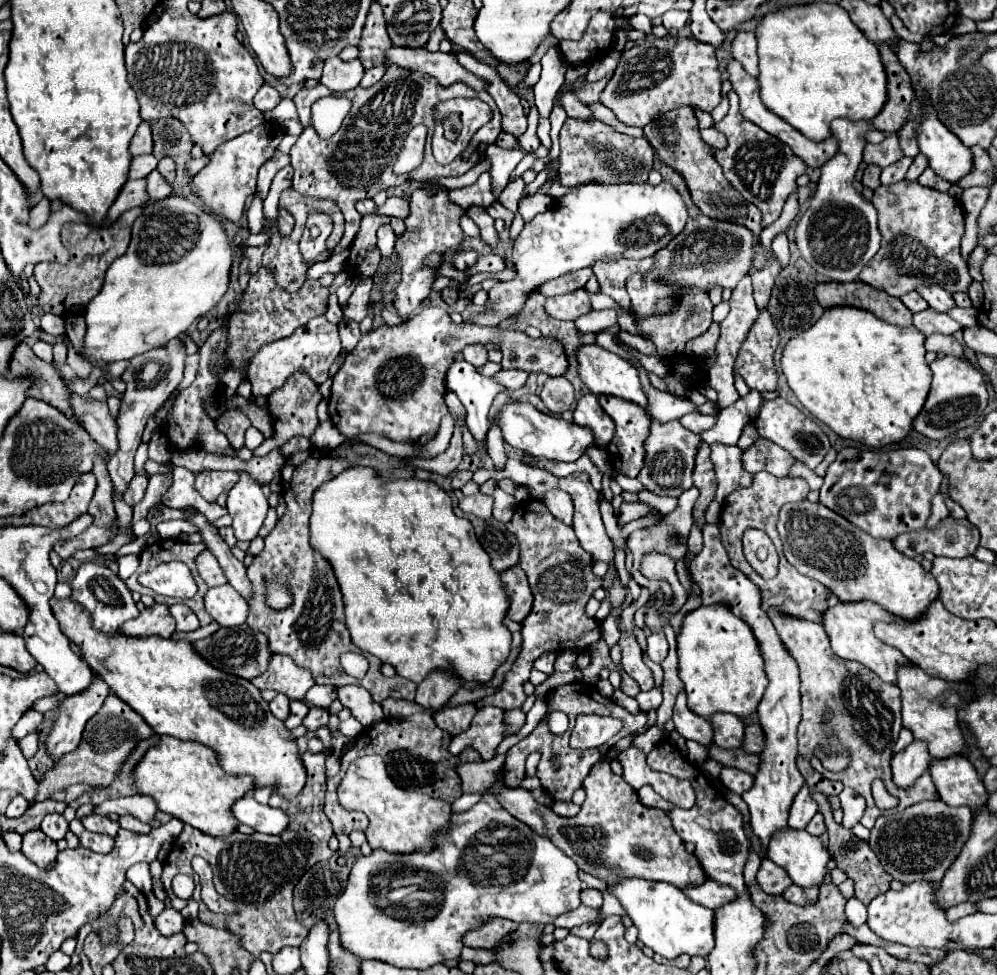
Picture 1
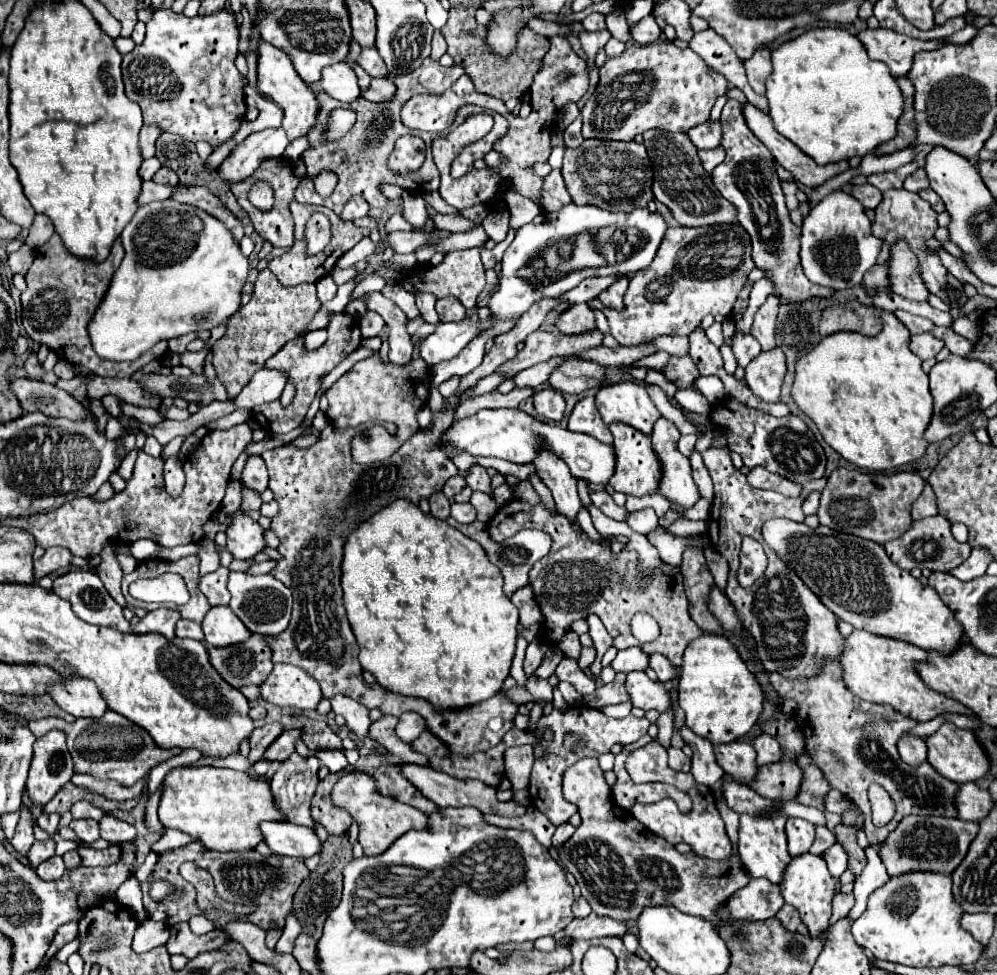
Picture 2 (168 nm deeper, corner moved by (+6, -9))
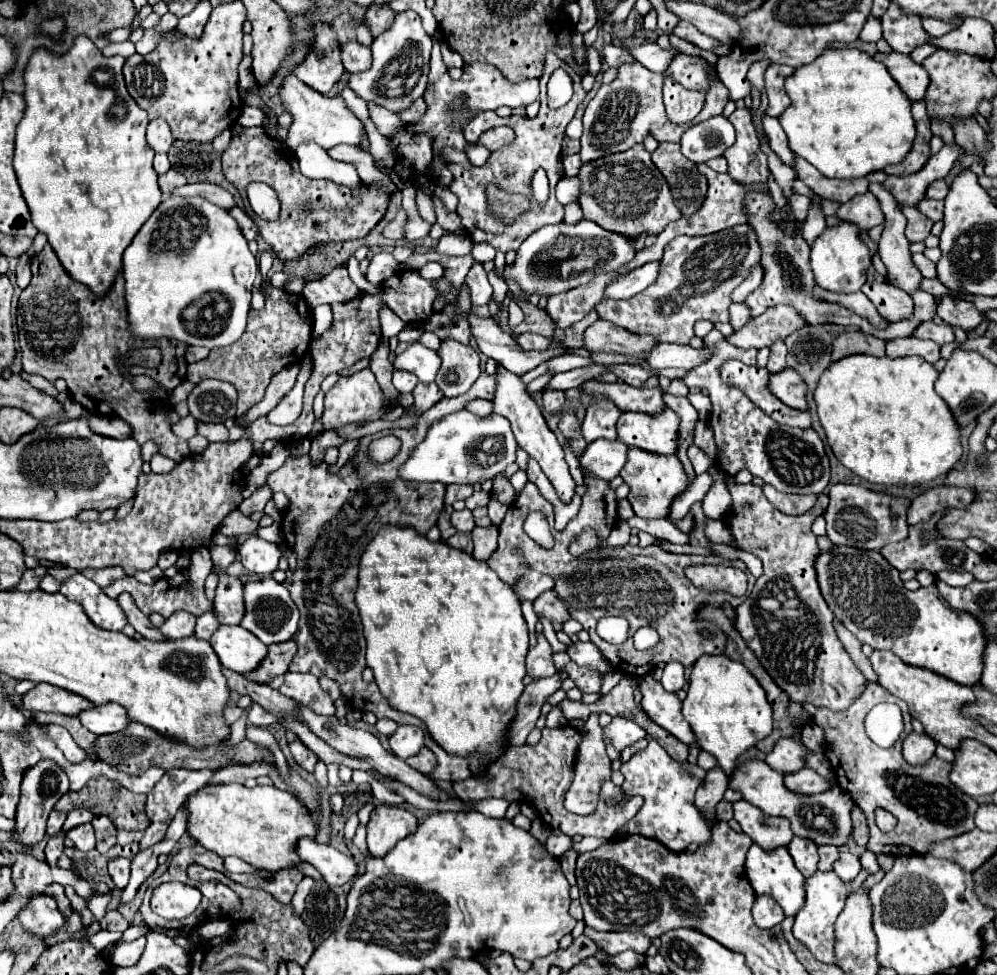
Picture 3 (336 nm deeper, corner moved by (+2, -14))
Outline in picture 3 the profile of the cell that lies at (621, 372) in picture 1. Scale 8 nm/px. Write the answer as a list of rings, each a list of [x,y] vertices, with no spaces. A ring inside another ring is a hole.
[[[664,409],[664,413],[660,415],[624,413],[618,419],[618,439],[628,447],[656,455],[676,455],[678,415],[672,409]]]

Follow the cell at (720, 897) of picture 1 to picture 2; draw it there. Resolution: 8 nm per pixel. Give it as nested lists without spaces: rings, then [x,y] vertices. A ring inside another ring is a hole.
[[[752,878],[738,894],[730,896],[724,908],[718,908],[716,914],[720,920],[744,918],[744,920],[764,920],[776,916],[784,906],[780,886],[766,882],[766,878]]]

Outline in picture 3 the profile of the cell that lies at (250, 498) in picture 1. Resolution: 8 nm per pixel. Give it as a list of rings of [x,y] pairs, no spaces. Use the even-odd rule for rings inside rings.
[[[248,535],[238,547],[242,565],[250,573],[258,575],[272,575],[278,569],[278,559],[282,557],[278,545],[258,539],[256,535]]]

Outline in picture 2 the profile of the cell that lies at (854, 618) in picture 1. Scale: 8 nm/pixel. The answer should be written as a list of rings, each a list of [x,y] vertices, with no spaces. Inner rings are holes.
[[[854,630],[850,636],[844,638],[840,666],[844,670],[846,686],[856,696],[876,702],[876,704],[888,704],[900,714],[906,714],[918,722],[932,720],[934,716],[944,714],[944,712],[972,714],[960,702],[954,702],[952,698],[946,698],[944,694],[930,690],[920,680],[920,676],[914,672],[914,664],[924,658],[926,658],[926,650],[918,646],[910,646],[908,642],[896,640],[896,638],[882,638],[880,634],[870,634],[866,630]]]

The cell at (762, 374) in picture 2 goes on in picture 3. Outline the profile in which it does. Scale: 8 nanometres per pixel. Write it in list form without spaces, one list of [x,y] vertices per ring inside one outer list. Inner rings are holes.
[[[784,369],[780,373],[770,375],[770,389],[788,407],[800,409],[800,411],[808,409],[808,403],[806,403],[808,387],[806,387],[804,379],[796,371]]]

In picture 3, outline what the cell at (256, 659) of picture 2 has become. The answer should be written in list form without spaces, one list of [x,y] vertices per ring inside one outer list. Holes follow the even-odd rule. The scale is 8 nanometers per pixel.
[[[284,641],[278,645],[270,645],[268,647],[268,657],[262,661],[262,665],[252,671],[250,675],[246,675],[248,679],[254,679],[256,683],[270,683],[276,675],[284,675],[288,671],[288,665],[292,663],[294,655],[296,655],[296,643]]]

